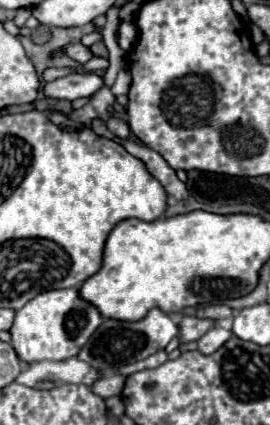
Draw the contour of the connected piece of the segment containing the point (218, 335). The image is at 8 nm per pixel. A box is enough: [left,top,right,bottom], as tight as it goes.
[197,326,231,354]

